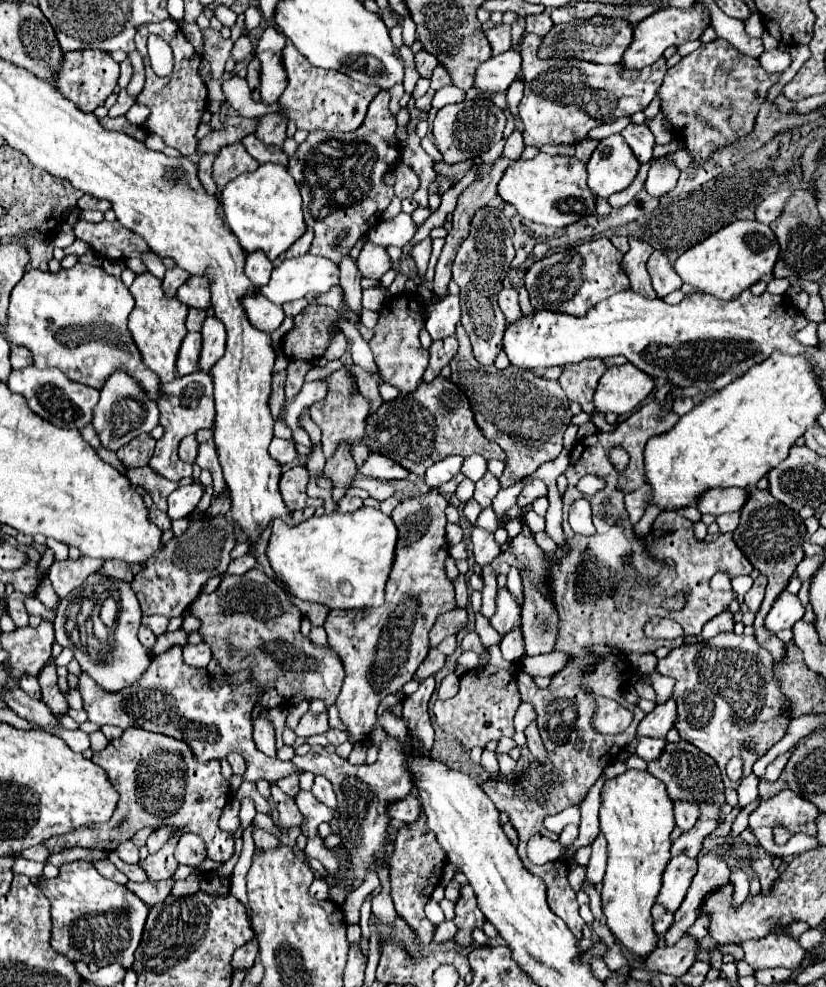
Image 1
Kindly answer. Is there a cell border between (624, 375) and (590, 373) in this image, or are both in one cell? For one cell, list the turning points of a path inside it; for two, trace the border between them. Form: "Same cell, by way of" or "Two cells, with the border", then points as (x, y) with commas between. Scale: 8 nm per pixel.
Two cells, with the border (595, 410), (593, 394), (595, 388), (597, 387), (598, 381), (602, 378), (602, 375), (604, 375), (604, 373), (607, 371), (607, 368)

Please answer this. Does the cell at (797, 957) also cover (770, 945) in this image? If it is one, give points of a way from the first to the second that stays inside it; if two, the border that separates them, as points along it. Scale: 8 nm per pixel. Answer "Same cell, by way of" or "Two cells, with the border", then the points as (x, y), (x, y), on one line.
Same cell, by way of (784, 946)

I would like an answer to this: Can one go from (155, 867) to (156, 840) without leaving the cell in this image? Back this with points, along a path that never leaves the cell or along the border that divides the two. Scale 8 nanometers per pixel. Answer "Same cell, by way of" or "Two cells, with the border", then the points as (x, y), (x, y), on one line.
Two cells, with the border (150, 854), (157, 853), (160, 849), (162, 849), (164, 845), (166, 845), (166, 843), (168, 843), (168, 841), (173, 840), (174, 835), (177, 831)

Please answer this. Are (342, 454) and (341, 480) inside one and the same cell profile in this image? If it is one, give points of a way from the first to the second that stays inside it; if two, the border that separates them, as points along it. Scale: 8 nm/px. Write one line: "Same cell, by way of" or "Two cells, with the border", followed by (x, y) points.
Same cell, by way of (340, 467)

